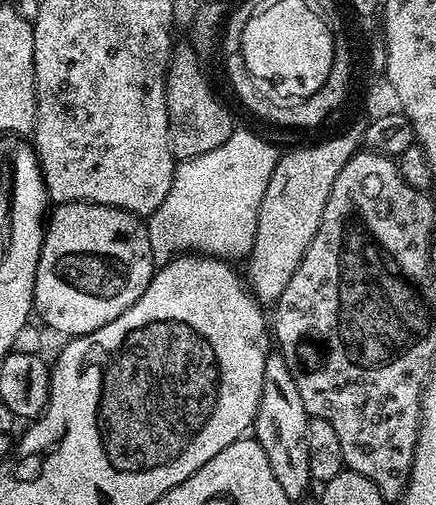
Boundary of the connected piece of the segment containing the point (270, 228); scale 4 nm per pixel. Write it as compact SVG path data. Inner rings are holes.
M359 131L348 132L345 136L336 136L333 140L312 144L309 148L296 148L285 156L283 153L277 159L274 174L270 174L270 182L266 186L266 194L262 194L262 206L258 210L258 226L254 234L252 253L246 257L246 265L248 264L246 284L261 305L272 306L278 298L282 298L282 290L286 290L290 278L294 278L294 270L298 270L314 234L318 234L318 222L322 222L322 210L326 210L326 198L330 198L330 190L334 190L334 178L338 178L342 166L346 166L346 162L357 152L361 140Z

